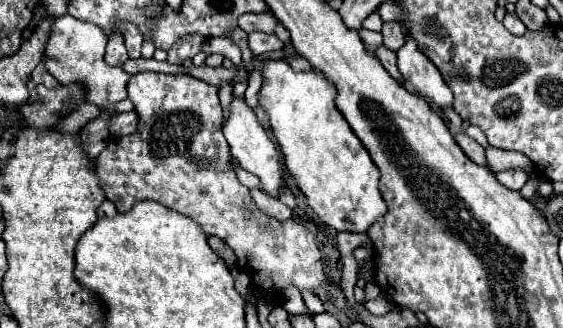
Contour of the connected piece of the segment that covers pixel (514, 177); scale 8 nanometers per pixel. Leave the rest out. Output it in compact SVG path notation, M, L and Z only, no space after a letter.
M509 169L509 171L501 171L497 173L497 181L503 183L507 189L519 191L525 183L527 183L527 173L521 169Z

